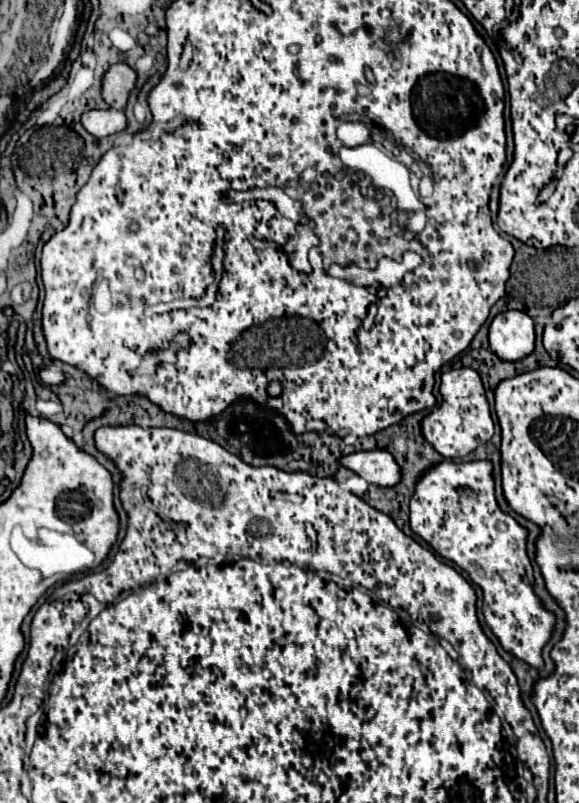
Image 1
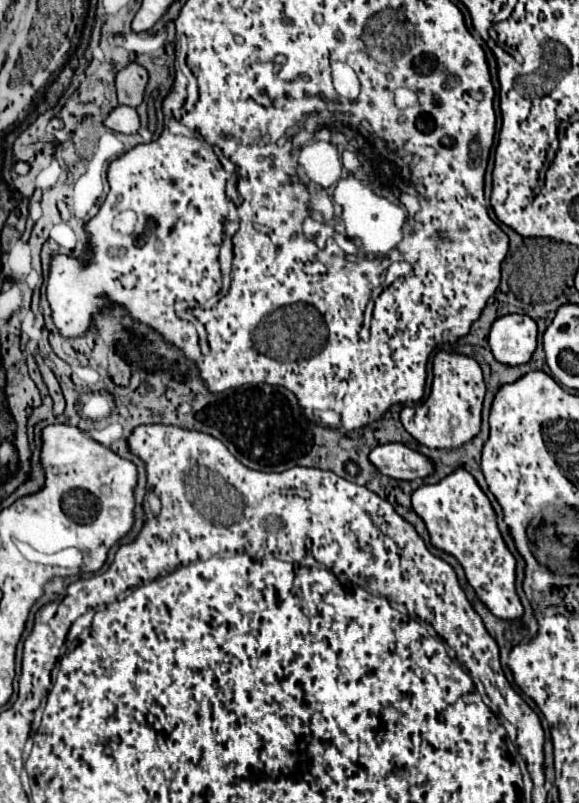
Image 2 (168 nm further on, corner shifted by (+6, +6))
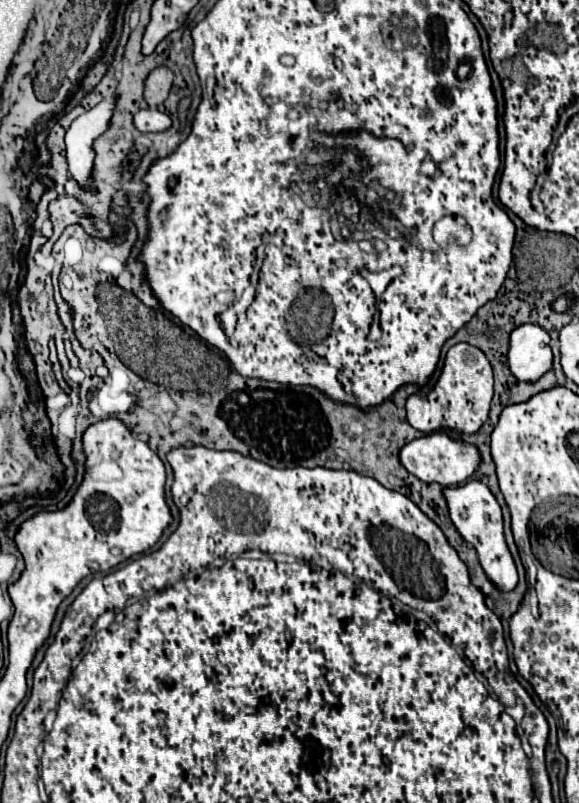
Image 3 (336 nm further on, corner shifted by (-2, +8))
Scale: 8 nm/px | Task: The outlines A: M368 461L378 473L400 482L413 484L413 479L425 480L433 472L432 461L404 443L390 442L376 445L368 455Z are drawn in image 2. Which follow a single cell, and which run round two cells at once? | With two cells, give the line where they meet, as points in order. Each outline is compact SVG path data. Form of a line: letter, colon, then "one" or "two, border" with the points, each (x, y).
A: one

